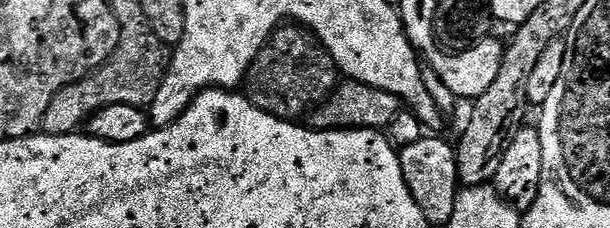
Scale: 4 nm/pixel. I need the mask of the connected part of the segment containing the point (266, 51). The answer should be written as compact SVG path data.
M289 22L273 32L272 36L269 37L269 43L262 46L257 57L253 59L253 65L245 73L243 92L259 110L272 116L278 116L280 120L296 121L301 118L297 116L303 115L305 111L306 115L310 110L316 108L322 100L331 95L338 83L339 69L337 64L330 52L325 49L325 45L318 40L317 35L304 26Z

